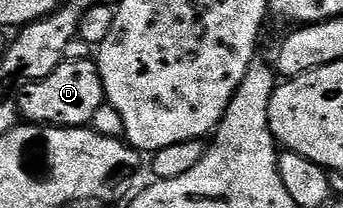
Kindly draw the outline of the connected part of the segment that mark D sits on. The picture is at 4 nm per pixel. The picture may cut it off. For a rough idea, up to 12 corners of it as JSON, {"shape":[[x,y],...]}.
{"shape":[[92,58],[66,59],[17,100],[22,120],[92,124],[106,102]]}

